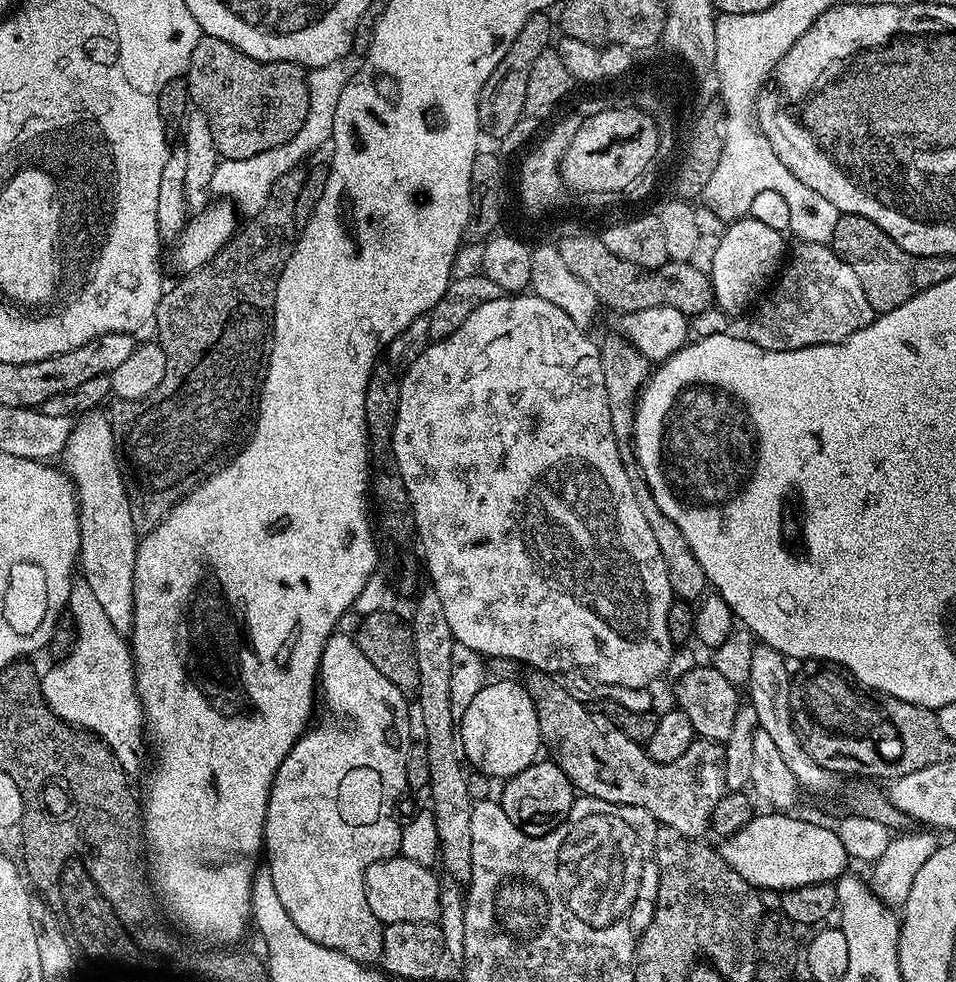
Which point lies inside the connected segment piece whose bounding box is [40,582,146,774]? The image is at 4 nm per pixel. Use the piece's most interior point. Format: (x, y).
(94, 688)

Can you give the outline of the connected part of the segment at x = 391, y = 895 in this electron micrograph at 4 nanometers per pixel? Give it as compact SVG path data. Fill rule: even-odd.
M399 854L388 860L374 862L374 866L366 870L364 879L366 902L370 902L374 918L383 925L394 922L437 923L440 918L441 881L434 873L432 868L422 866L418 862L410 862L410 858Z

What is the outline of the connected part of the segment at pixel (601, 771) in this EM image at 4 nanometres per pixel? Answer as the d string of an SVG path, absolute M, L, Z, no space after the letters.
M544 674L533 675L532 681L527 681L526 687L532 701L536 703L536 713L538 714L538 730L540 731L540 739L543 747L550 751L551 759L555 760L557 766L564 771L566 778L570 778L572 787L577 793L593 796L602 802L610 802L611 804L625 804L626 806L642 806L642 810L650 810L650 814L655 818L657 825L665 828L673 828L678 830L678 834L683 836L691 836L693 838L703 837L703 832L709 831L712 823L712 815L714 814L714 806L718 806L718 802L724 797L726 791L726 766L724 765L724 745L715 740L701 740L699 738L693 740L690 750L686 750L686 754L682 754L682 758L674 758L674 762L663 764L662 762L654 762L654 758L650 758L647 754L645 745L634 742L630 738L626 738L626 734L622 734L622 730L618 730L618 726L614 726L606 717L597 714L589 705L578 702L578 698L570 698L568 691L559 683L551 684L549 677Z

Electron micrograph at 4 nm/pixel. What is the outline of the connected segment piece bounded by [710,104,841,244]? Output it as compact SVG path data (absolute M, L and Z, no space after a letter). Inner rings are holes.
M748 104L748 116L736 116L736 144L728 144L728 152L721 152L724 156L724 164L720 166L720 172L715 172L716 180L712 182L712 200L716 200L716 204L724 204L724 208L720 208L718 218L722 218L725 222L743 219L749 210L751 202L757 194L762 194L765 190L777 191L786 201L789 207L790 228L792 234L796 234L799 241L809 244L828 244L833 238L835 223L841 213L837 210L832 202L827 201L822 194L817 194L810 187L805 186L790 173L790 170L783 165L782 160L778 158L778 154L774 153L774 148L770 146L769 139L762 135L755 119L755 109L757 104Z

